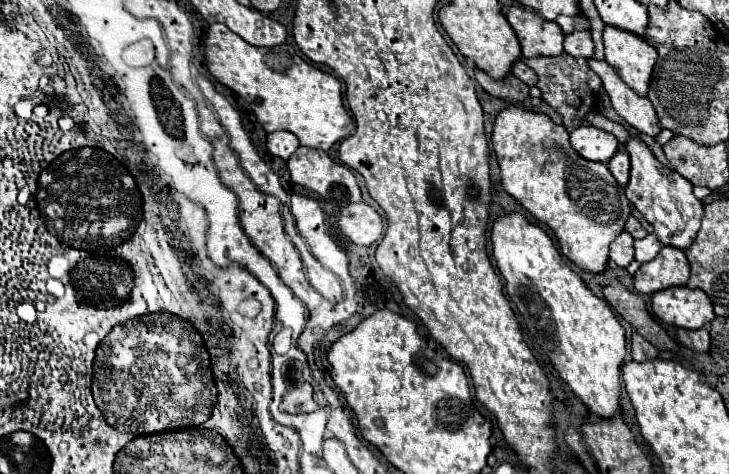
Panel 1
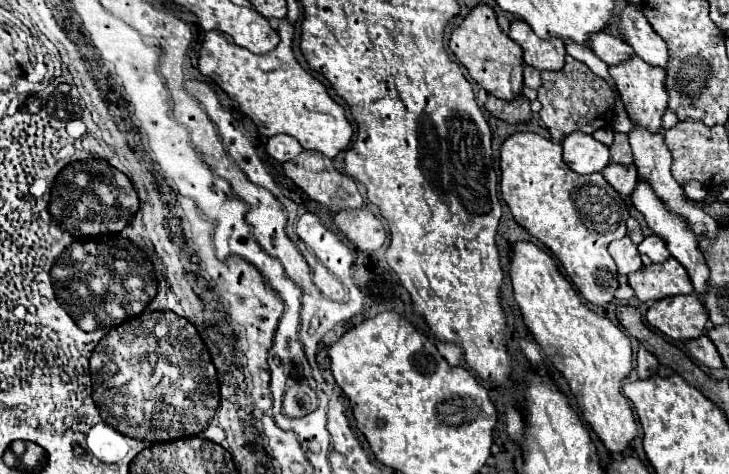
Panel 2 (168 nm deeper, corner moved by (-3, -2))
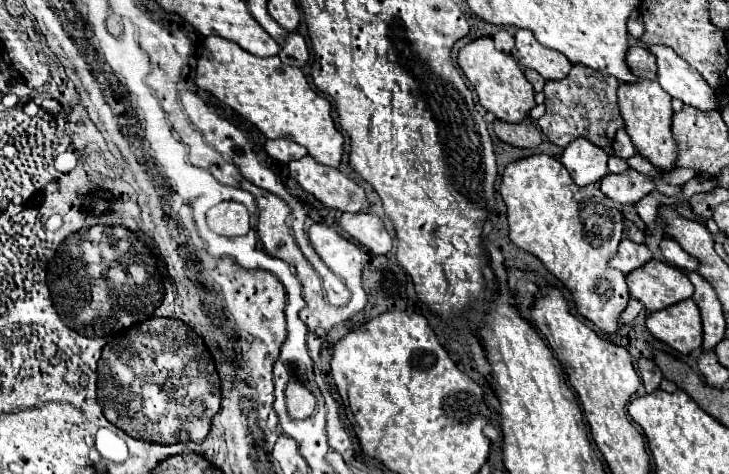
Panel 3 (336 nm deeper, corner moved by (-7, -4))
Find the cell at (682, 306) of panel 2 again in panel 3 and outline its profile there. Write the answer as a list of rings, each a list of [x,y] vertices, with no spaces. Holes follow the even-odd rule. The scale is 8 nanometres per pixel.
[[[685,299],[651,313],[647,317],[647,329],[655,339],[683,355],[701,349],[701,317],[693,299]]]

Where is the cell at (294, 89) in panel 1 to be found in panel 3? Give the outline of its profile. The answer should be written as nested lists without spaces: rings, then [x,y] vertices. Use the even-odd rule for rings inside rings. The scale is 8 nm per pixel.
[[[217,35],[205,37],[205,51],[197,61],[195,85],[209,91],[221,103],[235,109],[251,121],[269,139],[293,139],[303,145],[309,155],[327,167],[339,167],[343,155],[343,135],[335,129],[331,117],[331,103],[315,93],[305,75],[275,57],[255,57],[243,51],[237,43]]]

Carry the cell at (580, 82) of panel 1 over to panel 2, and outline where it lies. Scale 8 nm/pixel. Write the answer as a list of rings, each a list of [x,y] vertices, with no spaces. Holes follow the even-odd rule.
[[[567,55],[565,67],[559,71],[541,71],[543,85],[539,87],[539,101],[541,101],[541,119],[545,127],[551,133],[551,139],[563,141],[569,133],[573,131],[583,131],[583,133],[593,133],[599,127],[611,125],[613,117],[613,105],[615,105],[615,93],[609,89],[609,85],[597,77],[591,69],[587,69],[585,63],[573,59]]]

